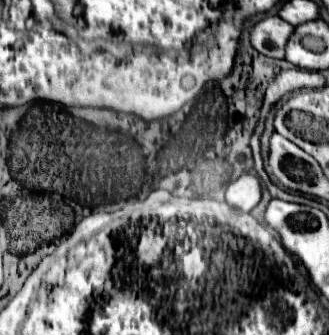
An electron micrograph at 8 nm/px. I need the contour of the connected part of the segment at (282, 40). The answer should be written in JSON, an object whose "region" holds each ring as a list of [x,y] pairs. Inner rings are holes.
{"region":[[[266,17],[256,23],[250,31],[250,41],[256,51],[266,57],[284,59],[284,49],[288,39],[292,37],[294,27],[280,17]]]}

